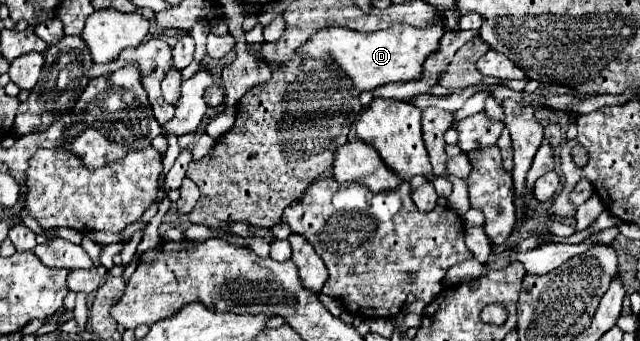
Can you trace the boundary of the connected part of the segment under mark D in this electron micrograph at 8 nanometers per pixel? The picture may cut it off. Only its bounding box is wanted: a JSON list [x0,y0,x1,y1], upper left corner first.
[300,22,444,92]

